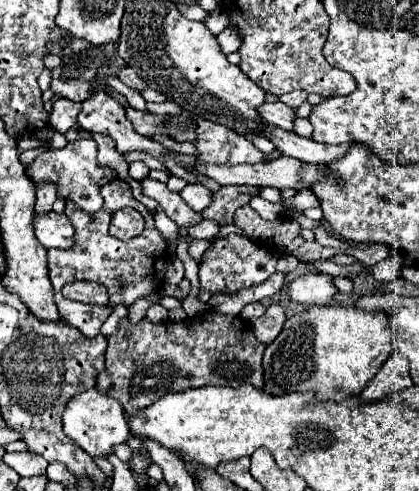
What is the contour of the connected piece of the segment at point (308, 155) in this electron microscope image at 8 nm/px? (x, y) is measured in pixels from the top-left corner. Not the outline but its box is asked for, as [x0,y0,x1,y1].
[263,124,351,164]

